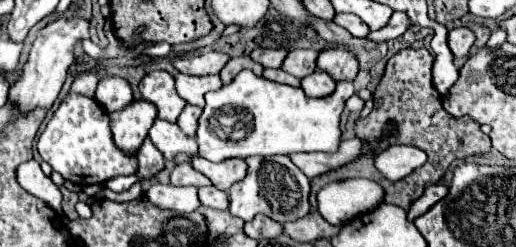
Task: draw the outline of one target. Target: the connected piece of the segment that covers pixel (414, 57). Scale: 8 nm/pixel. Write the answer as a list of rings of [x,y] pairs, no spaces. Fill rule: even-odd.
[[[404,48],[388,60],[386,72],[384,72],[384,76],[382,76],[382,80],[380,80],[380,84],[374,92],[374,110],[368,114],[368,118],[358,120],[356,128],[354,128],[356,138],[360,138],[364,142],[362,156],[352,160],[348,166],[342,166],[340,170],[330,170],[328,174],[312,178],[312,190],[310,190],[312,210],[316,210],[316,192],[320,188],[324,188],[330,182],[346,180],[346,178],[370,178],[370,180],[378,182],[386,192],[384,200],[388,204],[394,204],[394,206],[408,210],[410,204],[422,196],[424,186],[428,182],[438,182],[444,176],[444,172],[448,170],[452,160],[466,158],[466,156],[472,156],[472,154],[484,154],[484,152],[490,150],[490,138],[486,136],[486,146],[484,146],[484,134],[472,118],[464,116],[464,118],[456,120],[442,108],[440,94],[432,84],[432,62],[434,62],[434,58],[426,48],[420,48],[420,50]],[[394,80],[400,80],[400,88],[398,88],[398,84],[392,84]],[[378,144],[382,144],[382,146],[378,146]],[[394,144],[416,146],[416,148],[420,148],[428,154],[426,164],[416,170],[418,180],[390,182],[388,178],[384,178],[376,170],[374,156],[380,150],[394,146]]]

